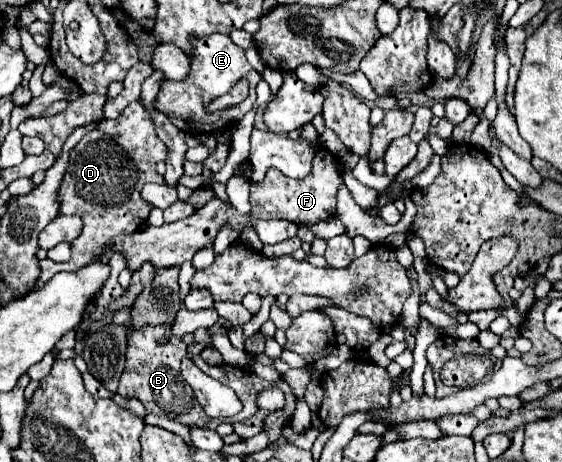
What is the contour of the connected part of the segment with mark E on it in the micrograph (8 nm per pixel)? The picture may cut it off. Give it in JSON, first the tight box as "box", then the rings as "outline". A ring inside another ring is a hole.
{"box":[157,34,261,134],"outline":[[[213,34],[207,38],[197,38],[193,40],[193,60],[191,60],[191,72],[187,76],[187,80],[167,80],[165,88],[161,88],[159,96],[157,96],[157,110],[163,112],[165,116],[169,116],[169,120],[181,128],[185,134],[213,134],[215,130],[227,128],[233,122],[239,122],[255,104],[257,94],[255,94],[255,86],[261,80],[261,74],[257,70],[251,68],[251,64],[245,58],[245,50],[241,46],[237,46],[229,36],[225,34]],[[241,78],[247,78],[249,82],[249,96],[231,108],[219,110],[219,112],[207,112],[207,106],[217,98],[227,94]]]}

